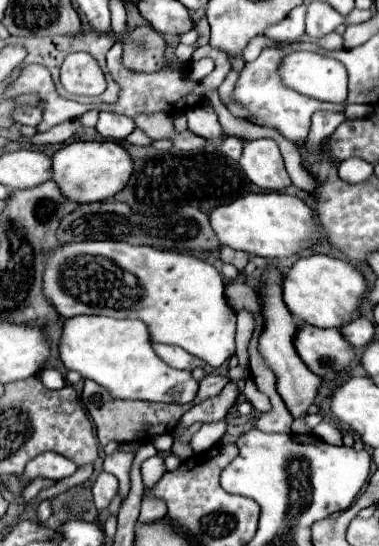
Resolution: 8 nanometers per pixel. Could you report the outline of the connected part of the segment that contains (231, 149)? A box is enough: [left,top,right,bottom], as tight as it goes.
[222,137,244,161]

